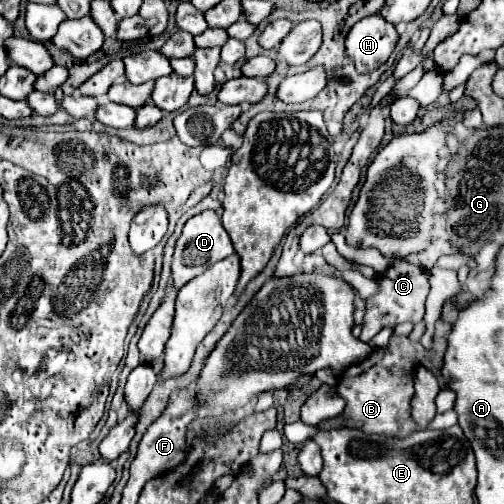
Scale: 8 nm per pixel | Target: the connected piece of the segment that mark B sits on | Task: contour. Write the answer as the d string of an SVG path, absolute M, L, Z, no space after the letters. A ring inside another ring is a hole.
M391 336L389 344L383 348L375 348L373 354L359 364L347 368L341 374L337 390L345 398L347 408L343 414L319 422L317 430L331 430L331 428L357 428L369 434L385 434L393 438L411 436L415 432L415 422L411 418L411 398L413 398L413 370L419 362L425 368L435 368L441 374L441 352L447 348L447 340L437 338L433 350L425 350L419 342L409 340L407 336Z

